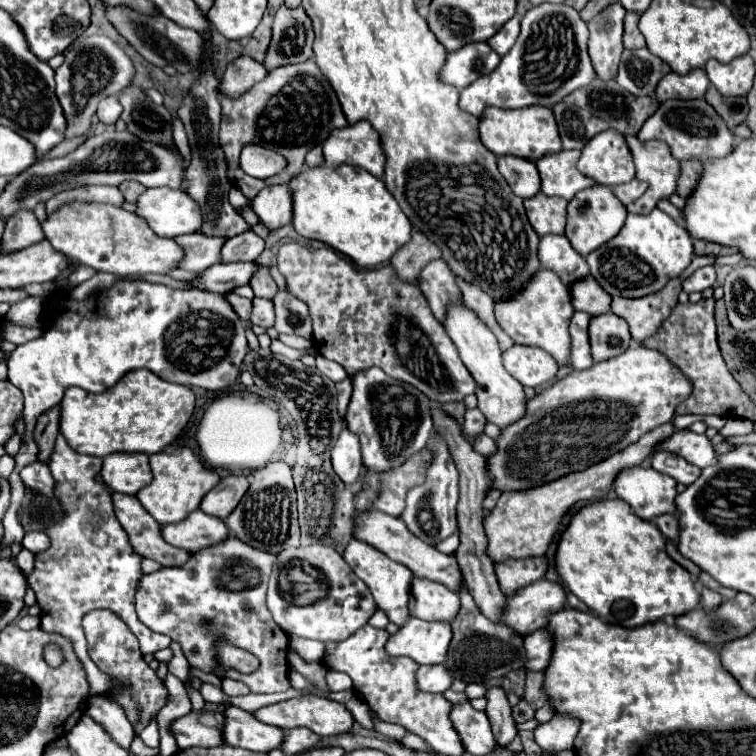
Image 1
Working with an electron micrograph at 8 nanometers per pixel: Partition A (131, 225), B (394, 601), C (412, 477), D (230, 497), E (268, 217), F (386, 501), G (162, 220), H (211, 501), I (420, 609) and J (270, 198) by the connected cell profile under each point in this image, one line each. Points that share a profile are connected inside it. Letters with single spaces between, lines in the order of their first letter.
A
B
C F
D H
E J
G
I

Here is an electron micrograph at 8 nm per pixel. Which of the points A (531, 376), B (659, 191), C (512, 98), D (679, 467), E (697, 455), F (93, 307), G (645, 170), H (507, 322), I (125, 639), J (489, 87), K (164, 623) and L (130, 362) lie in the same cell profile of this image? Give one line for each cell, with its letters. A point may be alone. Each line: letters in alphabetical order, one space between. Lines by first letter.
A
B G
C J
D
E
F L
H
I
K

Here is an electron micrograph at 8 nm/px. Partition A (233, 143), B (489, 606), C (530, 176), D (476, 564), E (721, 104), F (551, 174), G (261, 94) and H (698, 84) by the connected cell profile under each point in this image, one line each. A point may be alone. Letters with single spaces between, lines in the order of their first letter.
A G
B D
C
E
F
H

